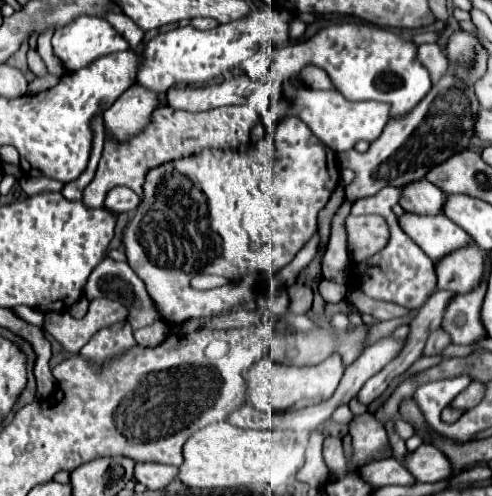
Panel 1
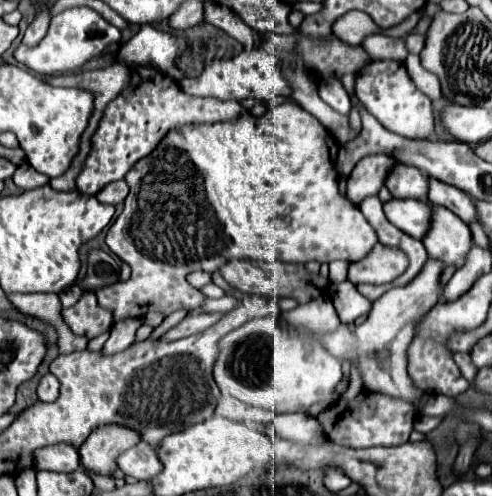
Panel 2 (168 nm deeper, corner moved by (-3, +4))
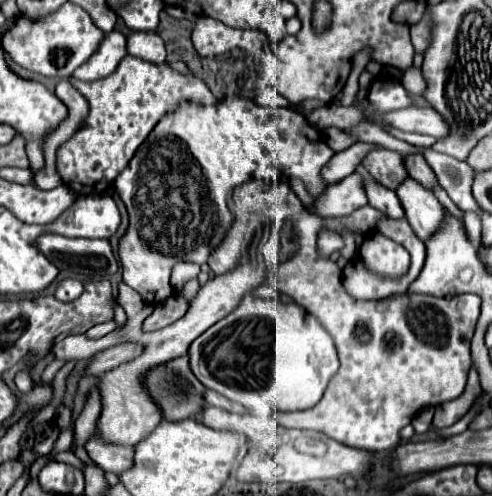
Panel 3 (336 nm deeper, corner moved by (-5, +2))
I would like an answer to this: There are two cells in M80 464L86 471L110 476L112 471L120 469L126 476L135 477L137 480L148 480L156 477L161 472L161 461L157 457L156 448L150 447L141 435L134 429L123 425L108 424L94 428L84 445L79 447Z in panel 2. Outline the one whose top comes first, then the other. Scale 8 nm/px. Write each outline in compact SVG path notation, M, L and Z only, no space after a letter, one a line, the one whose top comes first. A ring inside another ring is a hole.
M108 424L94 428L84 445L79 447L80 464L86 471L110 476L118 469L116 460L121 453L141 442L141 435L123 425Z
M141 440L138 445L130 447L116 460L117 468L126 476L137 480L148 480L161 472L161 461L157 457L156 448L150 447Z

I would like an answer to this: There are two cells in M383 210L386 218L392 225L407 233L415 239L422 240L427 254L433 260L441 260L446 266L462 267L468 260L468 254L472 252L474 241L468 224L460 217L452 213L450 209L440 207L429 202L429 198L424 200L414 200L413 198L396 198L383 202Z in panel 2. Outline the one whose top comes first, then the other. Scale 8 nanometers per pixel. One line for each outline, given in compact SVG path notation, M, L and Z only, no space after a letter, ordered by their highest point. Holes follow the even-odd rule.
M393 197L383 202L383 210L392 225L415 239L424 240L431 229L433 210L424 200Z
M424 198L424 202L428 202L433 210L431 229L422 240L427 254L446 266L462 267L474 247L468 224L450 209L429 202L429 198Z

